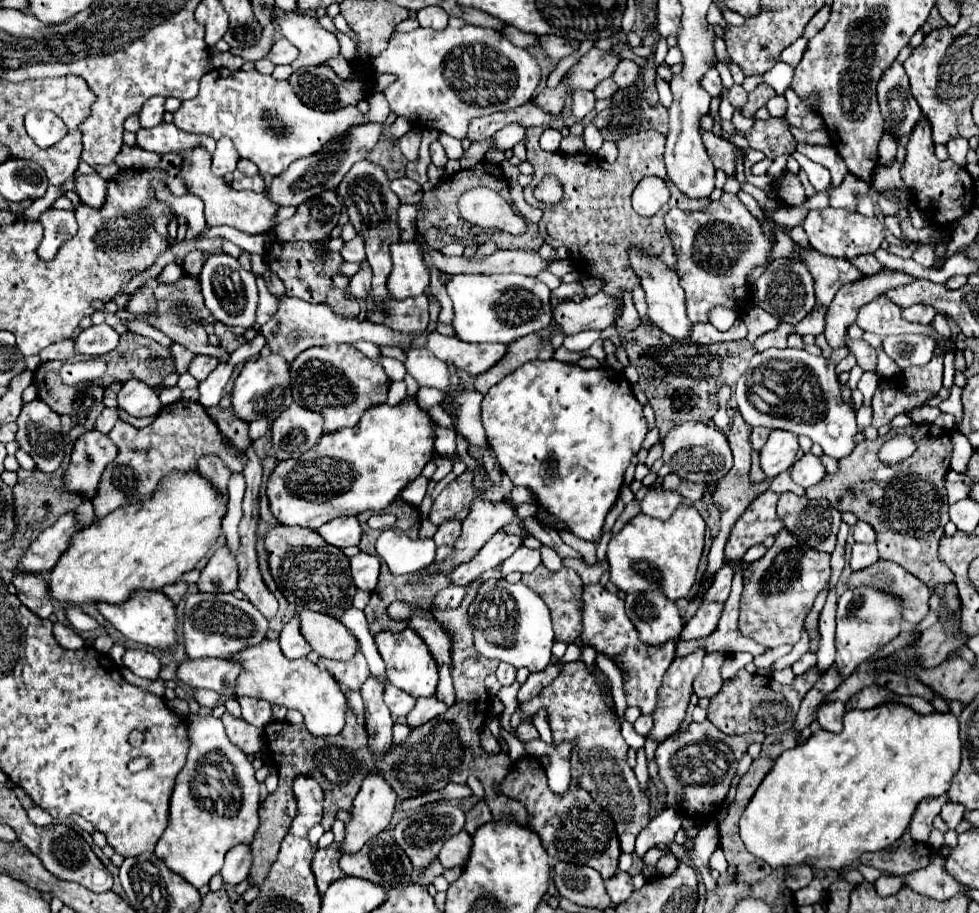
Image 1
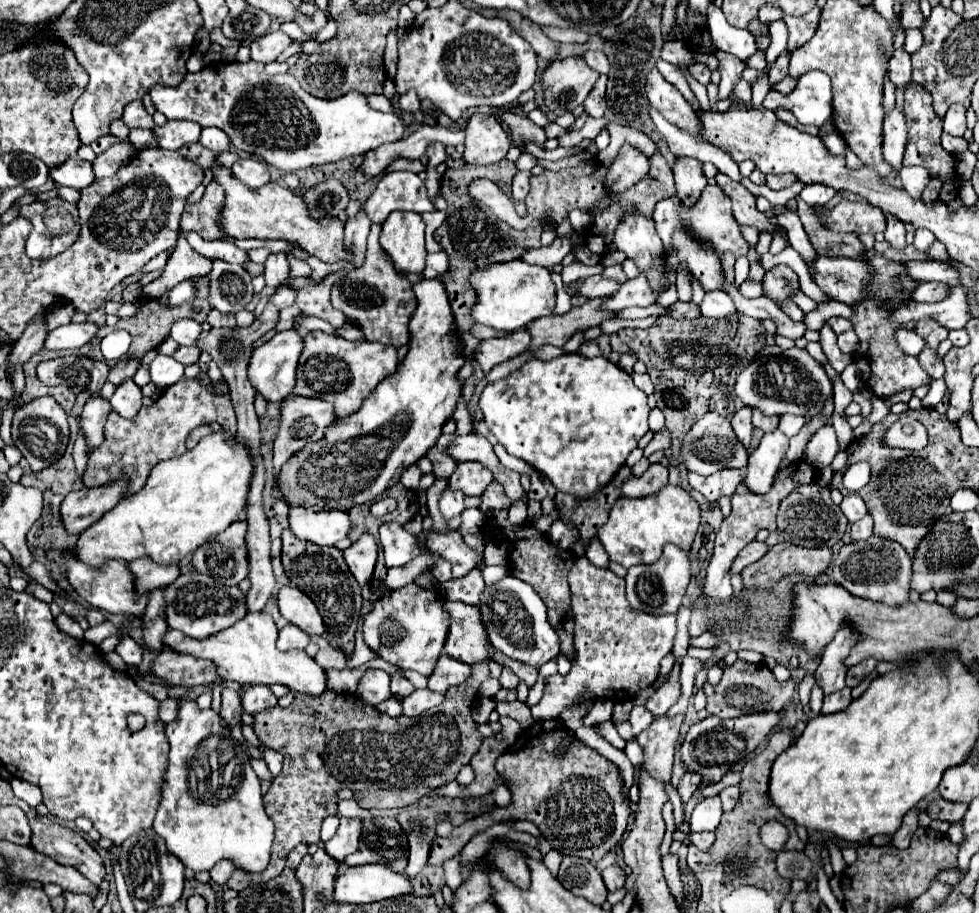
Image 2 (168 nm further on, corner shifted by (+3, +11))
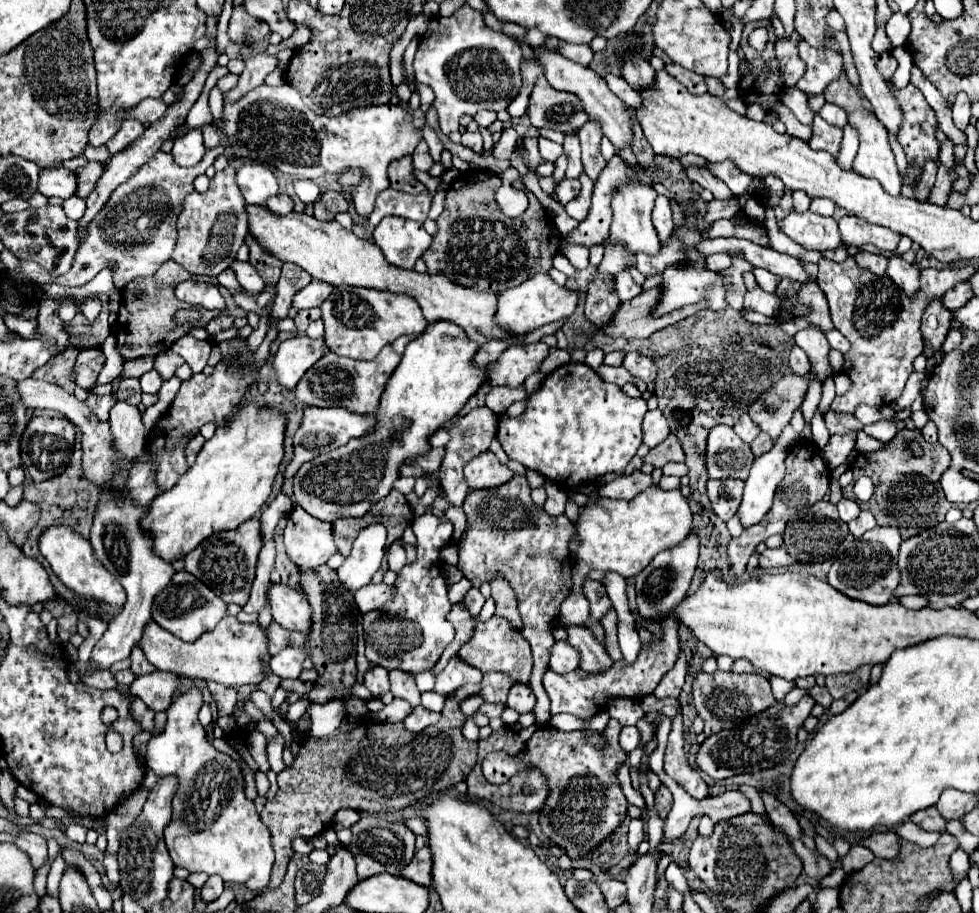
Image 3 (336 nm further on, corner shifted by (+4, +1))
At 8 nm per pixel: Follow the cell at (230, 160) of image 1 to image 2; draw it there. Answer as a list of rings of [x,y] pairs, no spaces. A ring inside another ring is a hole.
[[[202,128],[200,144],[210,148],[210,150],[214,150],[214,152],[226,152],[230,148],[228,136],[218,128]]]

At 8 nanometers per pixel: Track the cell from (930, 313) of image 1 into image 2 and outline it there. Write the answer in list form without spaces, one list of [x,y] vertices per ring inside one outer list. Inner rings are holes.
[[[922,282],[916,290],[914,290],[914,300],[916,302],[940,302],[950,294],[950,286],[948,284],[940,284],[940,282]]]

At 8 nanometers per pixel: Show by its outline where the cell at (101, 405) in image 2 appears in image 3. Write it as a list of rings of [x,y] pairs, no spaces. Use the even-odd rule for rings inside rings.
[[[89,396],[87,398],[87,406],[91,408],[91,412],[99,418],[99,422],[107,422],[107,418],[109,418],[109,410],[113,408],[113,404],[115,404],[115,398],[111,398],[111,396]]]

